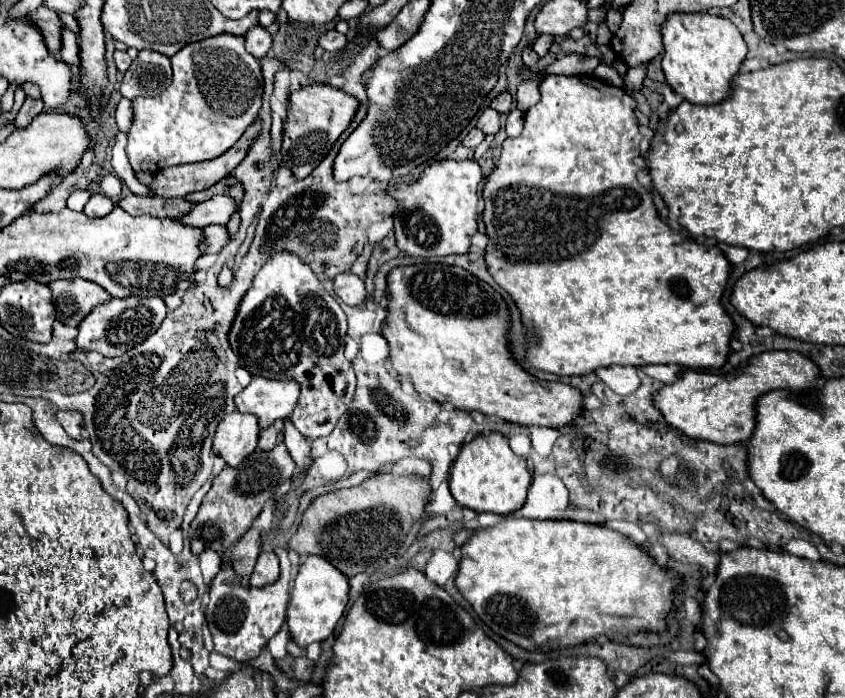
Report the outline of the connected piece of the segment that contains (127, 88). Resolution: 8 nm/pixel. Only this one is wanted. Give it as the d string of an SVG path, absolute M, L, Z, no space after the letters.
M141 50L121 80L121 96L127 100L135 100L137 96L157 96L169 84L169 58L153 50Z

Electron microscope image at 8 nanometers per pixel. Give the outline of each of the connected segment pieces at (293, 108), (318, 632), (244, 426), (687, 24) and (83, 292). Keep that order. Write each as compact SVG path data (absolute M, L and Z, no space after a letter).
M309 84L291 94L289 102L291 106L287 110L279 162L291 168L295 178L305 178L313 172L313 168L317 168L317 164L331 152L331 146L337 142L337 138L349 128L359 108L359 100L327 84Z
M305 556L299 574L293 580L291 588L291 604L287 608L287 624L293 642L299 646L309 646L311 642L323 642L333 634L333 628L341 620L349 602L349 578L343 576L341 570L333 568L321 556Z
M243 412L227 414L215 432L215 454L225 458L225 462L235 468L257 448L259 432L261 428L257 416Z
M671 14L663 34L663 72L667 84L691 104L719 104L729 98L733 78L741 72L747 44L731 20L711 14Z
M83 278L55 280L53 284L49 284L49 288L53 290L57 320L73 328L77 328L95 306L111 300L105 288Z

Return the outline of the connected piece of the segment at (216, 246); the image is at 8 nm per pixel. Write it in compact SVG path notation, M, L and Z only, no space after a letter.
M209 226L203 228L205 232L205 252L221 252L225 248L225 244L231 240L229 232L225 226Z

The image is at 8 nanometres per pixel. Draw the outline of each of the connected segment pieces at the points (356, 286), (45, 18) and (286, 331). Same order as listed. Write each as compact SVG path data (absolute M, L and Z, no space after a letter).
M339 274L335 280L335 294L349 306L361 306L367 300L367 290L365 284L359 276L355 274Z
M39 6L35 12L29 12L27 18L41 28L49 52L59 54L59 50L61 50L61 30L63 30L63 22L61 22L59 14L45 8L45 6Z
M277 252L257 272L251 288L241 300L239 314L229 332L233 352L239 356L239 366L251 376L265 378L293 378L300 385L300 396L289 420L307 438L321 438L331 434L339 416L349 408L355 392L355 372L351 362L343 356L343 340L347 334L347 318L339 302L321 290L313 270L293 252Z

